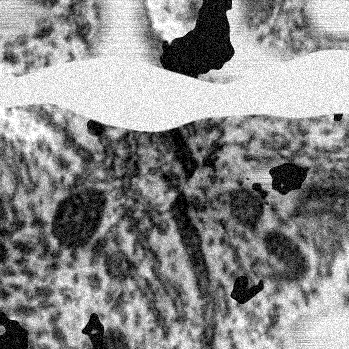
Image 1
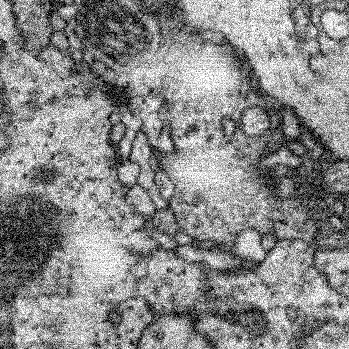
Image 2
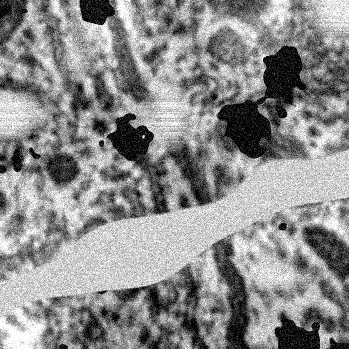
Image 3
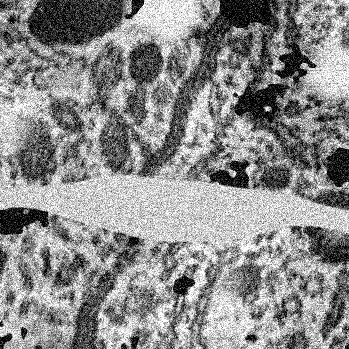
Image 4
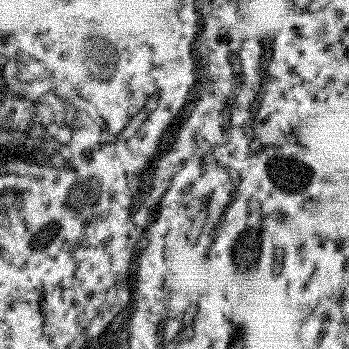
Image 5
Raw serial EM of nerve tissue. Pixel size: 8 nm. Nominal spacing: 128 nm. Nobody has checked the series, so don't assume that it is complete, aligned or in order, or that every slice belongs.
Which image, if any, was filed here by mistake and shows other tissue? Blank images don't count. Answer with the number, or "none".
2

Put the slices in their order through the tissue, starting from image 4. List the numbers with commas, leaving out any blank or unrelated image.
4, 3, 5, 1

